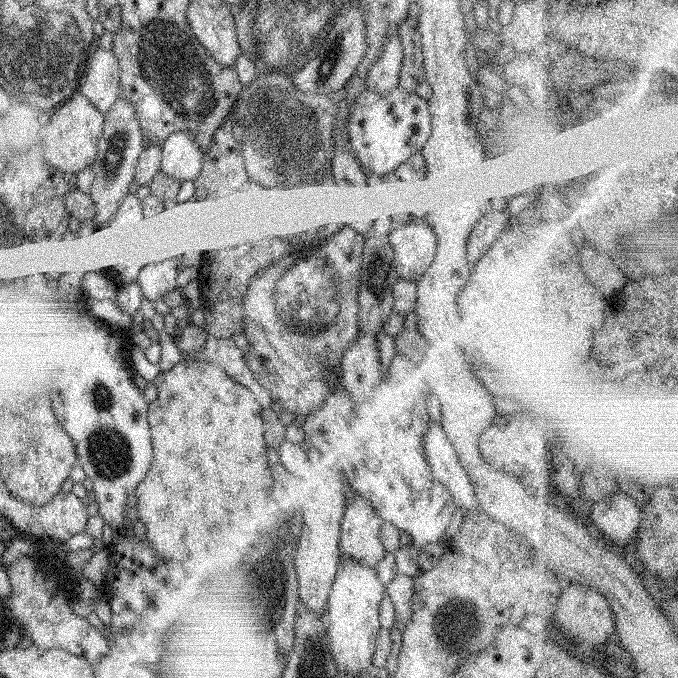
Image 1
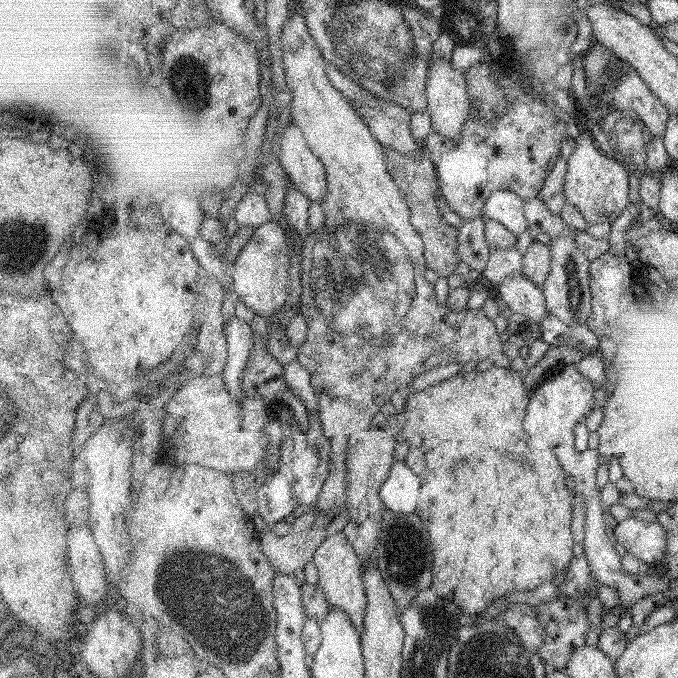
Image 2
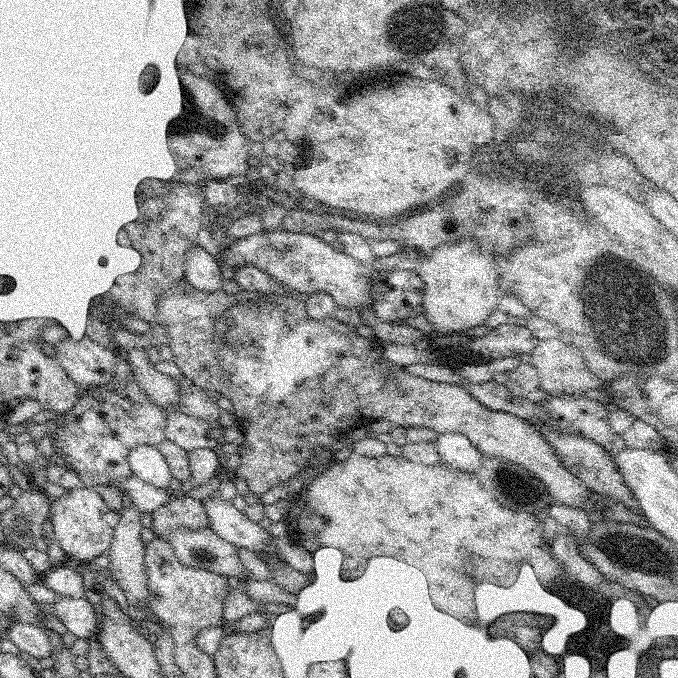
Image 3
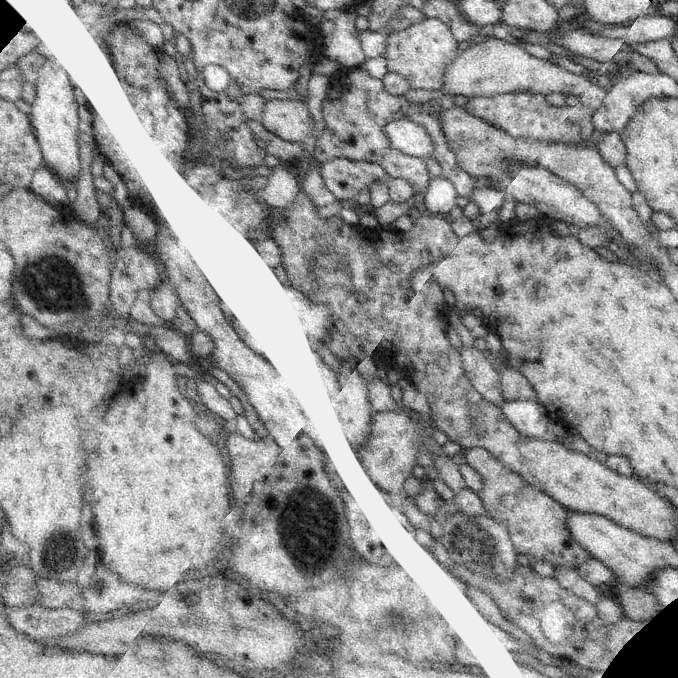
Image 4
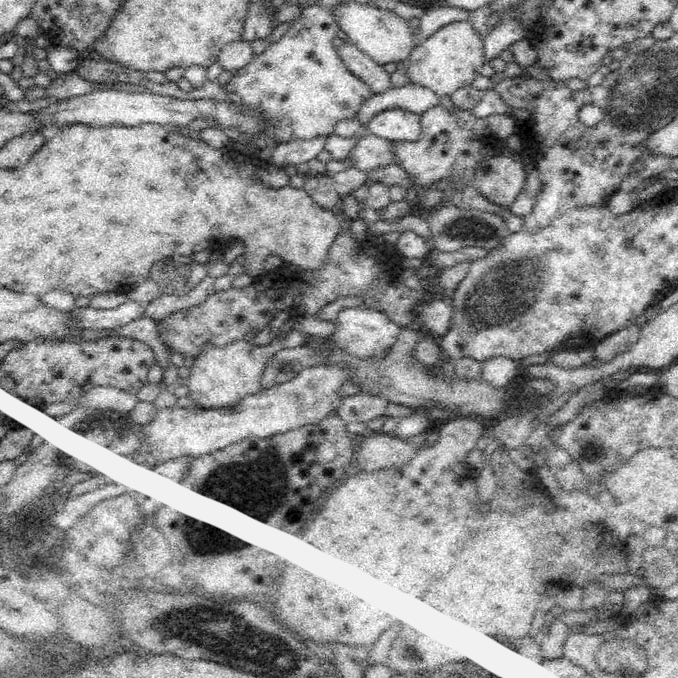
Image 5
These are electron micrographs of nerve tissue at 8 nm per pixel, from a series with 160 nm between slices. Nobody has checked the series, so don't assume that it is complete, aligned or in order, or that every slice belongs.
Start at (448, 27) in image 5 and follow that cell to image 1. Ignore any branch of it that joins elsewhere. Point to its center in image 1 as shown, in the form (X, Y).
(67, 145)

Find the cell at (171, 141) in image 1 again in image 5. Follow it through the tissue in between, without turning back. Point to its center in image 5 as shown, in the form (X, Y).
(395, 123)

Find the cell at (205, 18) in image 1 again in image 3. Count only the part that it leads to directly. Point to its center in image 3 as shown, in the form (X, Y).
(88, 365)

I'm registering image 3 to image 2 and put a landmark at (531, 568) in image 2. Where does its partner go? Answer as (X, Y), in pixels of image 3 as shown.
(459, 598)

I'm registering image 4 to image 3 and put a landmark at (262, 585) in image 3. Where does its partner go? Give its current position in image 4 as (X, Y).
(567, 163)

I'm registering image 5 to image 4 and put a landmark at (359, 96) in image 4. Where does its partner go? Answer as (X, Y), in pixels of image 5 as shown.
(479, 124)

